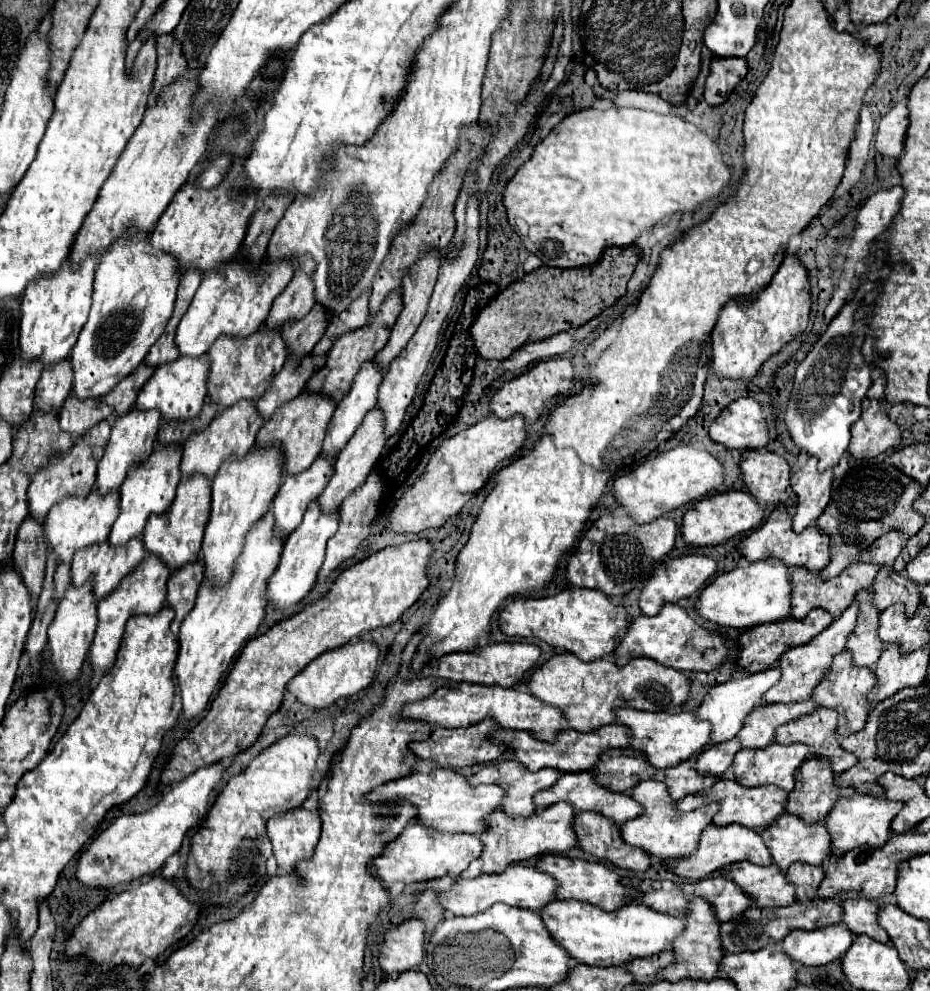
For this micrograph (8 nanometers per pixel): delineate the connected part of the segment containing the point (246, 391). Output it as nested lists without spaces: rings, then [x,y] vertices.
[[[260,327],[254,335],[250,335],[250,339],[238,339],[238,343],[232,343],[232,339],[218,339],[218,343],[210,347],[208,357],[210,357],[210,375],[206,383],[208,397],[220,409],[226,409],[242,399],[254,401],[266,393],[270,381],[286,361],[286,347],[282,347],[278,331],[274,331],[274,335],[262,335]]]

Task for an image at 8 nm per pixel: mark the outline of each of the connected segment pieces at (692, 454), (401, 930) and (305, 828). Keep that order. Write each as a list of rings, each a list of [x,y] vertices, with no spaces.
[[[684,443],[620,475],[614,481],[612,491],[632,519],[636,519],[638,523],[650,523],[672,509],[702,499],[704,495],[716,491],[722,483],[724,483],[724,465],[706,449]]]
[[[410,919],[400,927],[390,929],[382,943],[378,961],[390,975],[418,969],[424,961],[424,923],[420,919]]]
[[[296,807],[284,815],[274,815],[268,821],[268,837],[274,847],[274,857],[284,873],[290,873],[294,863],[308,859],[320,839],[320,815]]]

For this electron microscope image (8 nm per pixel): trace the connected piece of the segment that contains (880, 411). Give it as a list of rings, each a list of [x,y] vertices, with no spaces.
[[[864,399],[862,417],[852,427],[852,441],[848,453],[856,459],[872,459],[886,449],[898,447],[900,441],[900,427],[888,417],[882,401]]]

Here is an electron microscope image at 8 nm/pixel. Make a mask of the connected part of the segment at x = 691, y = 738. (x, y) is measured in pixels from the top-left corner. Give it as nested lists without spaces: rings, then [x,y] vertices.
[[[620,707],[618,719],[624,725],[628,725],[630,733],[634,735],[632,747],[638,751],[646,751],[646,757],[658,769],[674,767],[674,765],[690,759],[692,755],[702,753],[710,741],[710,727],[712,727],[710,721],[698,719],[692,711],[678,709],[678,711],[652,713],[652,711],[638,711],[638,709],[630,709],[630,707]]]

